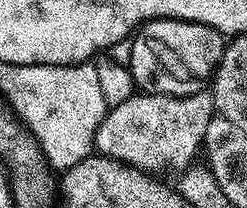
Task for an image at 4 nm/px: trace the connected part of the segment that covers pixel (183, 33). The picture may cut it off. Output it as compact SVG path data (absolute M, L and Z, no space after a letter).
M157 17L154 21L144 21L130 42L131 78L144 93L163 93L166 97L187 97L204 88L203 81L210 82L223 58L225 48L224 34L213 27L196 21L178 21L176 17Z

